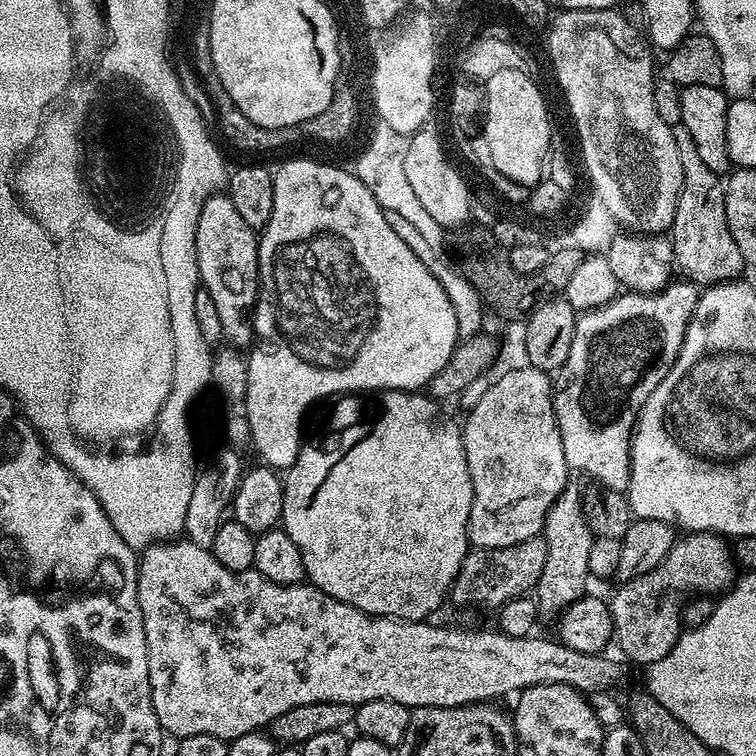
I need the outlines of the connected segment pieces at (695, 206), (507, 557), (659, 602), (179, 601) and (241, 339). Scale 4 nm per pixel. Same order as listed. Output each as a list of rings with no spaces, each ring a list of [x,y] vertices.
[[[683,126],[673,127],[674,142],[678,142],[678,158],[682,158],[684,185],[678,198],[678,210],[670,229],[672,241],[672,259],[675,267],[680,268],[685,277],[697,286],[726,284],[737,279],[746,265],[742,250],[738,250],[734,238],[730,235],[730,226],[726,226],[724,209],[724,184],[721,177],[698,155],[698,146],[690,138],[690,130]]]
[[[540,536],[505,548],[472,548],[452,583],[450,600],[460,608],[499,609],[507,600],[535,589],[538,578],[542,578],[542,566],[546,566],[547,553],[548,544]]]
[[[693,532],[681,537],[658,566],[638,578],[623,581],[620,589],[610,596],[615,643],[620,643],[621,650],[641,666],[658,662],[670,654],[680,637],[682,613],[691,597],[723,593],[738,572],[733,549],[725,537],[715,532]]]
[[[177,538],[171,542],[153,542],[143,549],[138,560],[136,577],[138,590],[138,606],[142,610],[142,622],[146,630],[146,650],[148,651],[148,677],[154,702],[154,714],[158,714],[158,722],[169,737],[181,738],[194,734],[212,734],[231,742],[242,734],[250,734],[267,729],[273,720],[277,720],[286,710],[294,710],[294,706],[306,706],[310,702],[342,702],[359,706],[371,700],[393,700],[405,704],[408,709],[418,708],[457,708],[463,704],[492,702],[495,696],[519,694],[526,688],[539,684],[568,684],[580,692],[591,694],[611,689],[611,684],[620,680],[620,668],[604,654],[582,654],[578,650],[570,650],[560,643],[559,639],[543,640],[540,634],[531,636],[508,636],[505,632],[463,632],[460,628],[439,628],[433,622],[418,620],[398,620],[391,616],[369,616],[367,612],[358,610],[338,598],[316,588],[311,582],[298,584],[279,584],[270,582],[261,572],[231,572],[212,556],[211,551],[196,546],[187,538]]]
[[[228,195],[210,196],[202,206],[202,214],[198,218],[196,253],[200,282],[210,298],[214,298],[214,307],[218,309],[218,319],[222,322],[224,340],[237,349],[247,349],[254,340],[254,309],[256,298],[260,294],[258,232],[257,229],[246,226]]]

